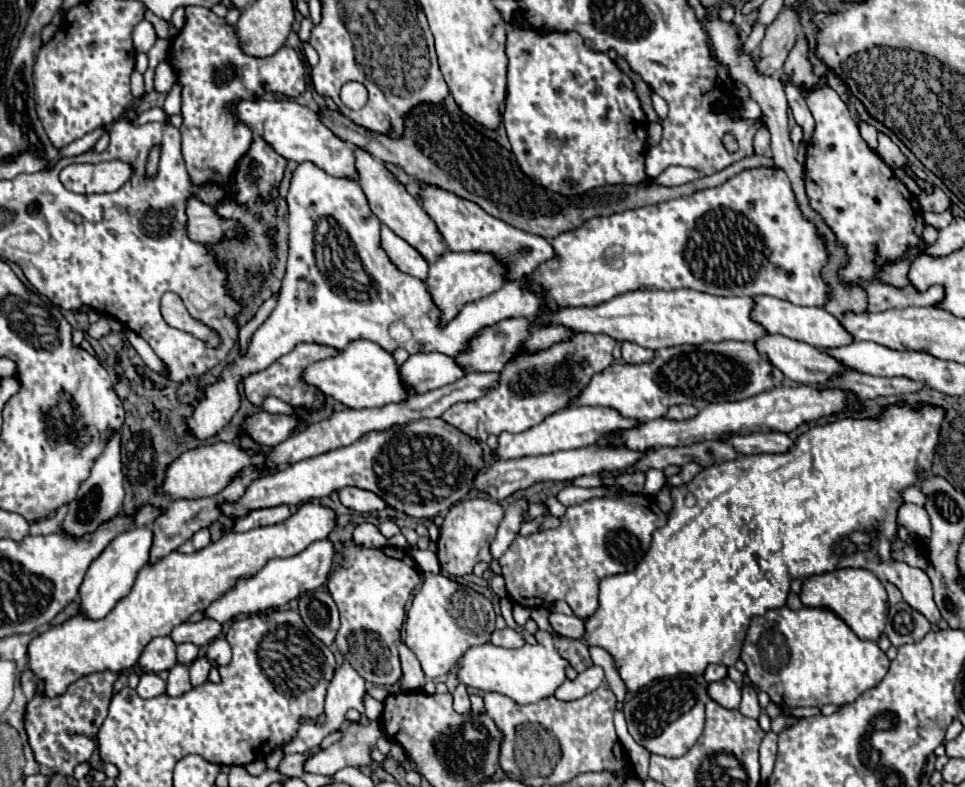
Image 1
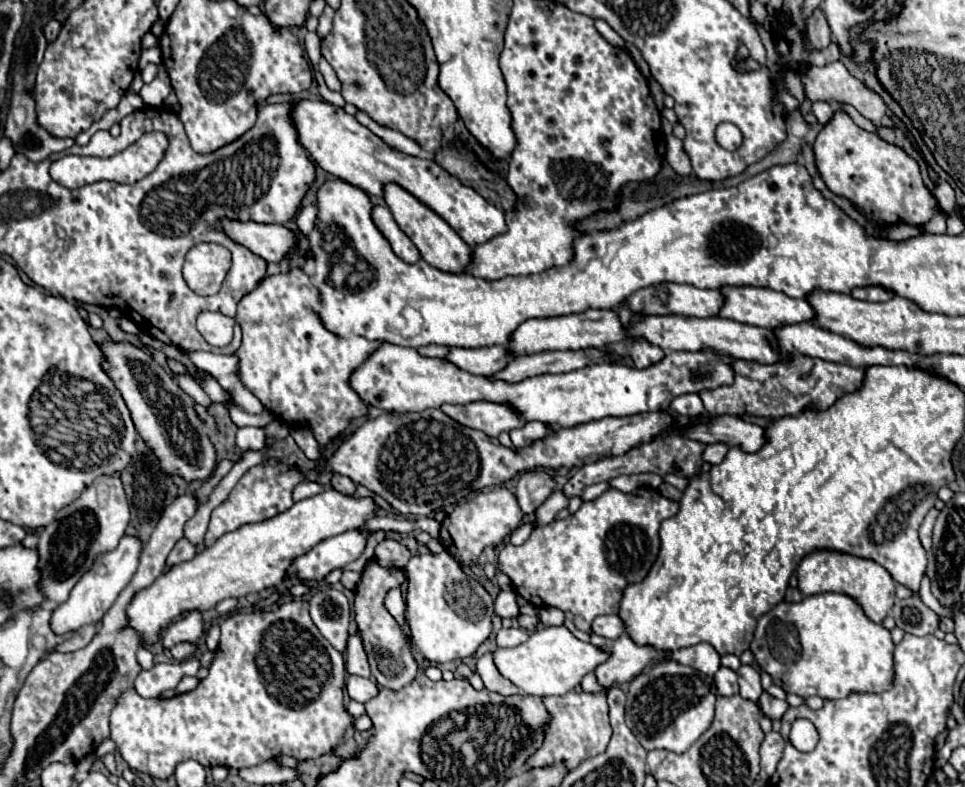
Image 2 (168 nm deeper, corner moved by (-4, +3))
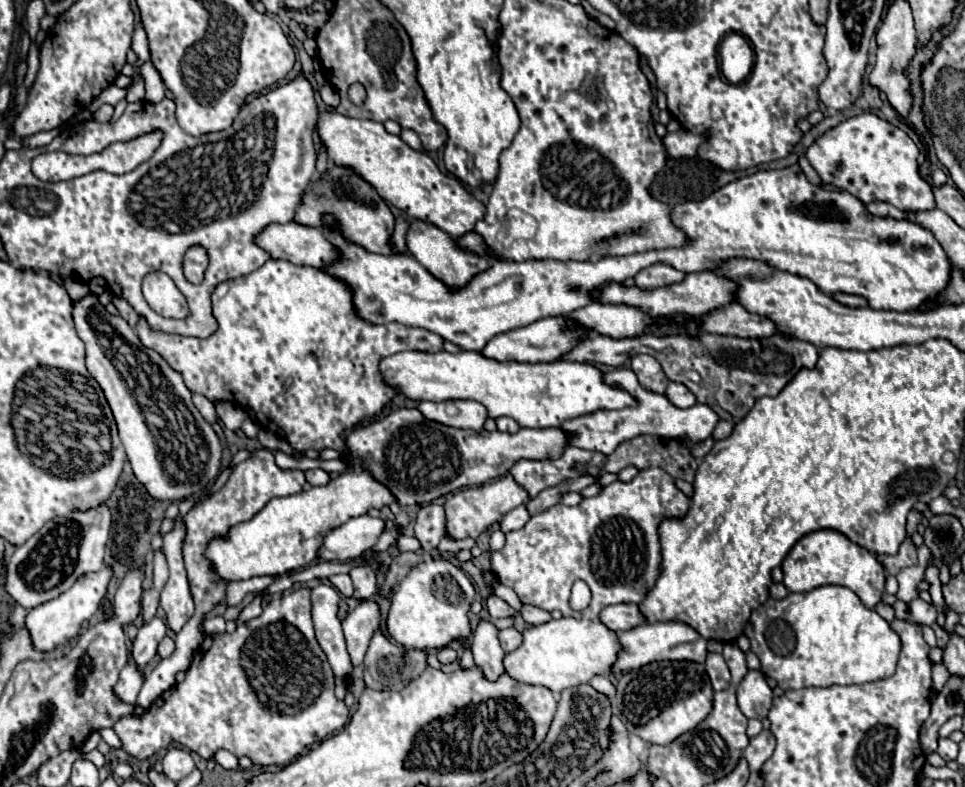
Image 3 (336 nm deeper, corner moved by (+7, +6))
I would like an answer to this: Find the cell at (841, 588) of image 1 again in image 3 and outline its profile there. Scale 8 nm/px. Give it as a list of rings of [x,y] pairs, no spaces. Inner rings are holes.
[[[812,532],[806,534],[794,548],[788,552],[786,560],[782,562],[782,572],[784,572],[784,586],[790,592],[808,592],[818,586],[826,584],[838,584],[850,588],[866,608],[876,608],[884,594],[884,584],[886,584],[886,574],[884,566],[876,560],[874,554],[866,552],[866,548],[858,548],[858,544],[846,540],[840,532]]]

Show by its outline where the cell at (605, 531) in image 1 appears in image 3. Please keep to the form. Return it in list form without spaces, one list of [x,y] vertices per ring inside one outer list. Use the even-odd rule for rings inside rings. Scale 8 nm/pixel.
[[[662,468],[640,470],[632,482],[612,482],[598,496],[584,498],[578,506],[556,504],[546,512],[540,512],[530,518],[530,522],[506,534],[506,544],[502,550],[492,552],[492,572],[498,576],[498,582],[512,588],[522,604],[532,604],[548,612],[560,610],[564,616],[596,620],[600,610],[610,604],[622,602],[640,602],[646,592],[654,586],[660,572],[660,544],[658,544],[658,524],[666,516],[682,516],[690,506],[690,498],[684,496],[676,486],[674,478]],[[576,580],[584,580],[592,590],[592,602],[584,612],[574,612],[568,606],[570,588]]]

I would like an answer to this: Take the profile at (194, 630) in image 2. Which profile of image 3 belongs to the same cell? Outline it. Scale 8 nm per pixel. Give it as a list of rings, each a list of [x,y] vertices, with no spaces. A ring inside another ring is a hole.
[[[152,618],[138,630],[138,636],[132,646],[132,658],[138,666],[146,666],[154,658],[160,640],[166,636],[166,630],[168,626],[160,618]]]

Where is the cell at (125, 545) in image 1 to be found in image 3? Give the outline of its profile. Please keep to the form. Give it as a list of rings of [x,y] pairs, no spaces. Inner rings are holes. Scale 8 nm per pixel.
[[[104,566],[98,572],[88,572],[88,574],[80,576],[74,582],[74,586],[68,588],[58,598],[32,608],[30,614],[26,616],[26,626],[30,628],[30,636],[34,640],[34,646],[38,650],[52,652],[58,644],[62,644],[62,642],[78,636],[82,622],[84,620],[90,620],[98,612],[98,608],[102,606],[102,602],[106,598],[106,590],[108,590],[110,580],[112,580],[112,568],[110,566]]]

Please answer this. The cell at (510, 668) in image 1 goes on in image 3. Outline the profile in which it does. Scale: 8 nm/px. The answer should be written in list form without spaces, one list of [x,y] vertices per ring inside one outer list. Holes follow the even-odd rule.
[[[560,618],[526,628],[522,644],[504,656],[504,670],[518,682],[544,686],[554,694],[560,694],[566,688],[588,682],[590,676],[608,674],[616,654],[616,632],[610,632],[602,622]]]

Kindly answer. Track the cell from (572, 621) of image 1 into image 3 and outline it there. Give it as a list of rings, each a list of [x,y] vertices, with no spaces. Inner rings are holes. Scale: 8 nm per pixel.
[[[614,604],[614,606],[606,606],[600,612],[600,622],[604,626],[608,626],[612,632],[630,630],[634,626],[644,624],[642,614],[638,612],[636,604]]]

